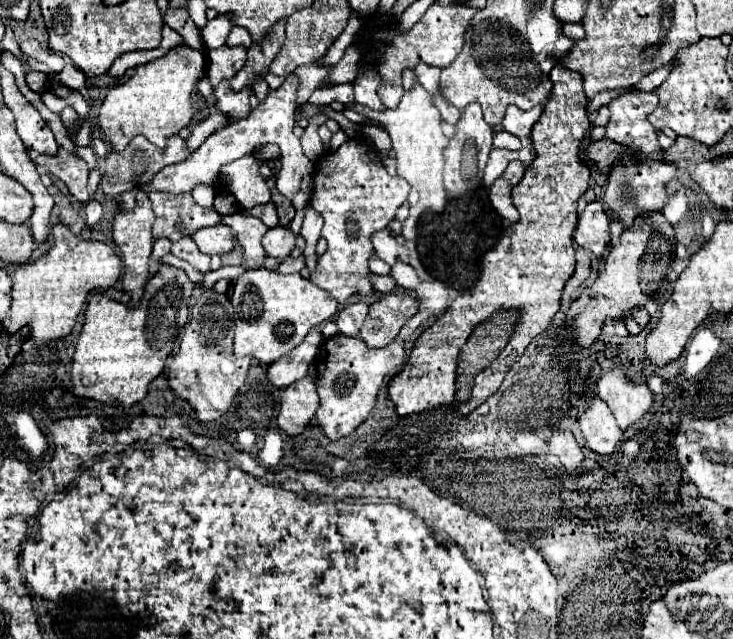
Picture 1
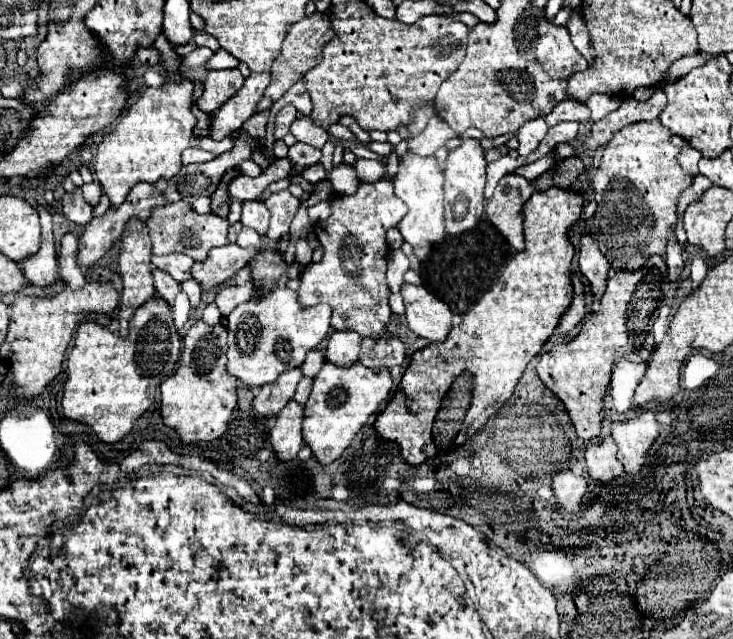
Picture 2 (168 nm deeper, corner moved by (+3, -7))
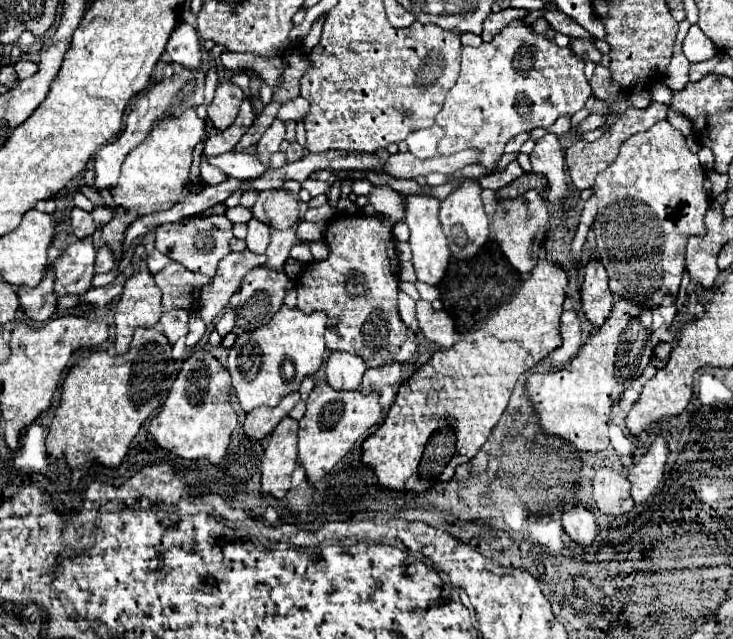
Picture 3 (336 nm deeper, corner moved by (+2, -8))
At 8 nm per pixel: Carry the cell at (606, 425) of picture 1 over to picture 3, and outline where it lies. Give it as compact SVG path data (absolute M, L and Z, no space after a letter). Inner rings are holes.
M597 468L593 478L593 500L597 502L599 512L609 516L623 516L635 506L631 482L611 468Z

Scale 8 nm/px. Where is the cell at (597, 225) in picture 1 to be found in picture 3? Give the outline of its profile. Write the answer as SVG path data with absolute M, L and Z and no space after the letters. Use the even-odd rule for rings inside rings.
M589 260L581 286L581 308L593 326L601 326L613 308L613 294L607 284L607 272L601 262Z

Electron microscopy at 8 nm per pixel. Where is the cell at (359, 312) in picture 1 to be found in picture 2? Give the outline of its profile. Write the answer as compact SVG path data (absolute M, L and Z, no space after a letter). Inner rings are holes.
M346 329L346 333L332 331L328 339L328 347L326 347L326 359L336 365L344 365L344 367L352 365L354 361L358 361L360 341L362 337L358 337L358 333L350 329Z

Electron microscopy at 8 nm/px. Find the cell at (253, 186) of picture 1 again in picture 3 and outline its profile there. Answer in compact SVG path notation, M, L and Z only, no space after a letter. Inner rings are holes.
M251 218L249 220L249 234L247 234L247 248L253 252L253 254L265 254L267 246L269 246L269 226Z

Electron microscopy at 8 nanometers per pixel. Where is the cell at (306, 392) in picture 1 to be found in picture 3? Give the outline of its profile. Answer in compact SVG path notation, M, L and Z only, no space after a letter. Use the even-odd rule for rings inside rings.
M283 418L265 444L261 458L261 496L283 498L291 488L291 474L297 466L297 422Z

